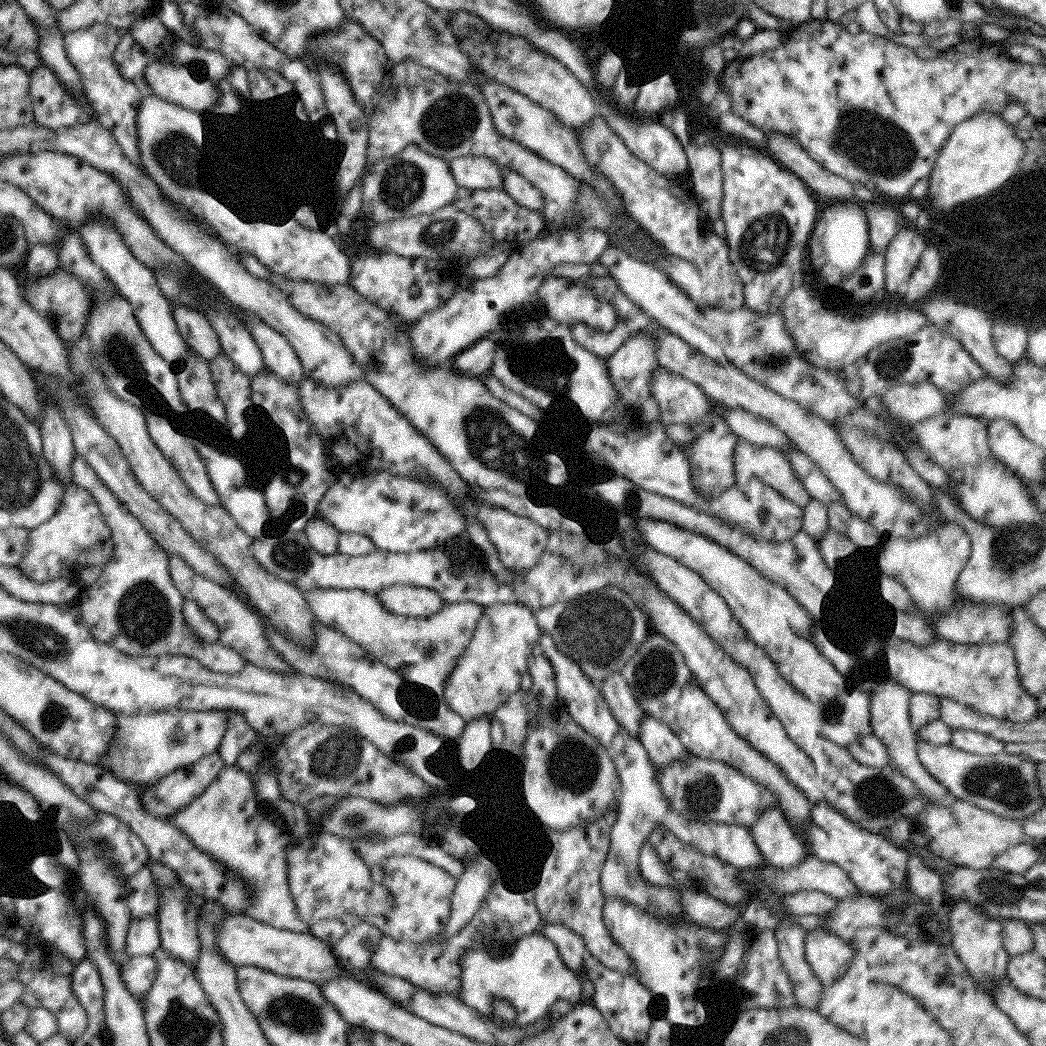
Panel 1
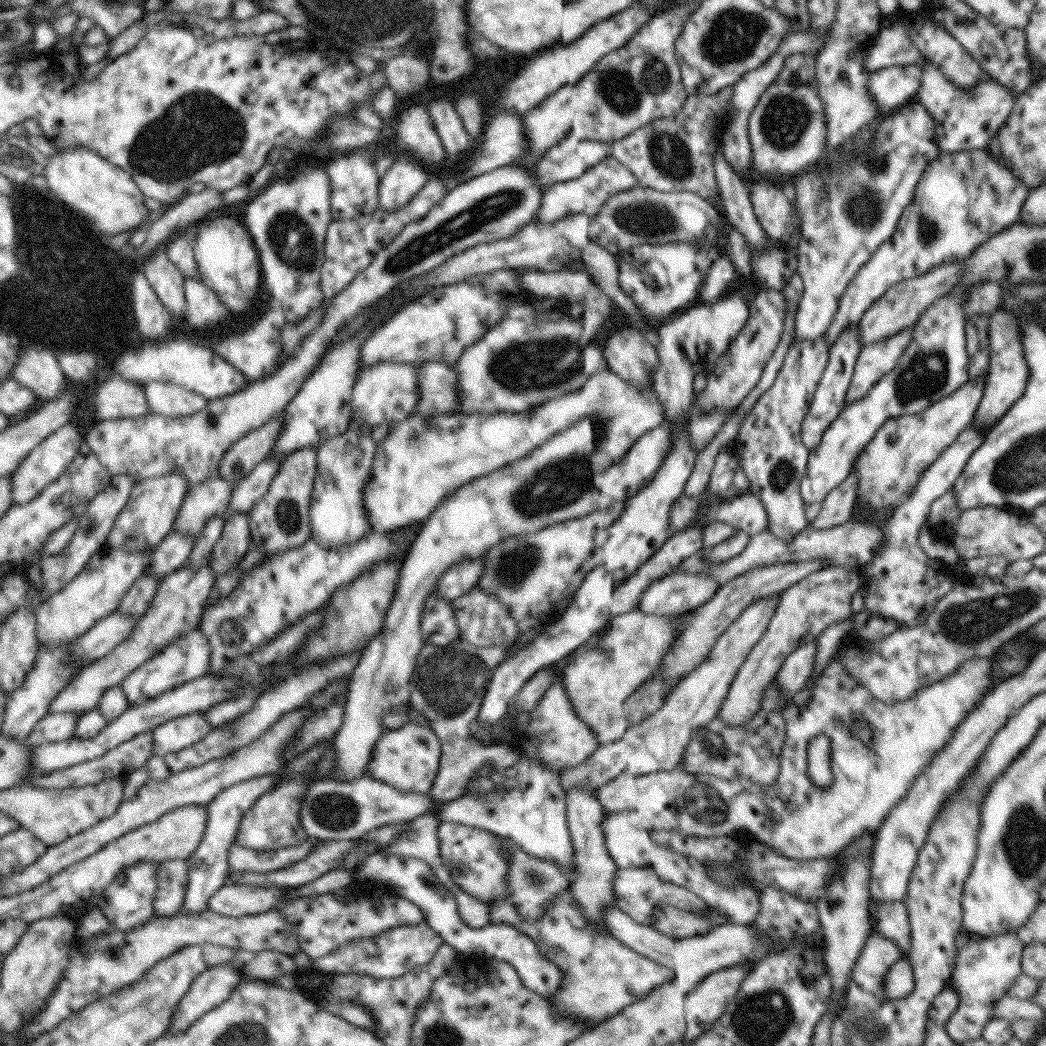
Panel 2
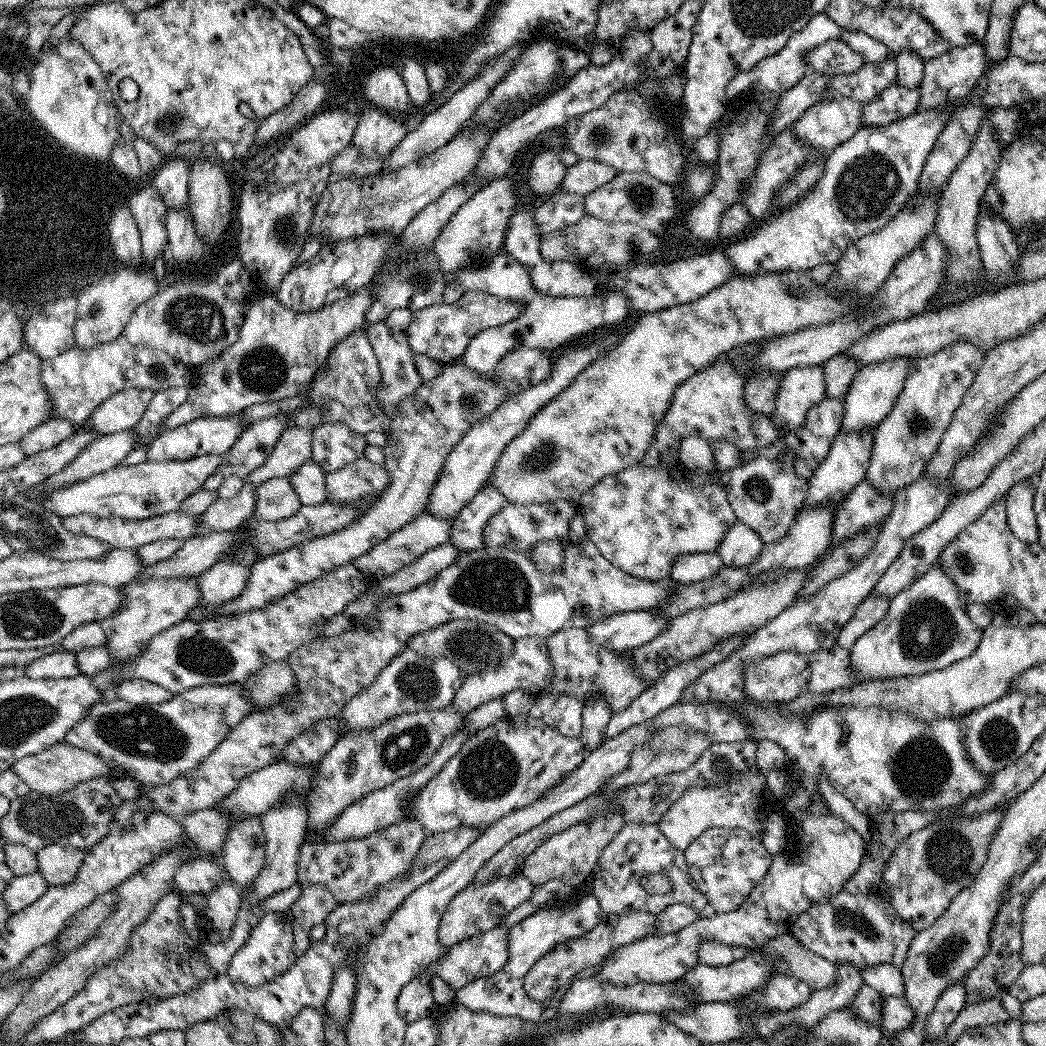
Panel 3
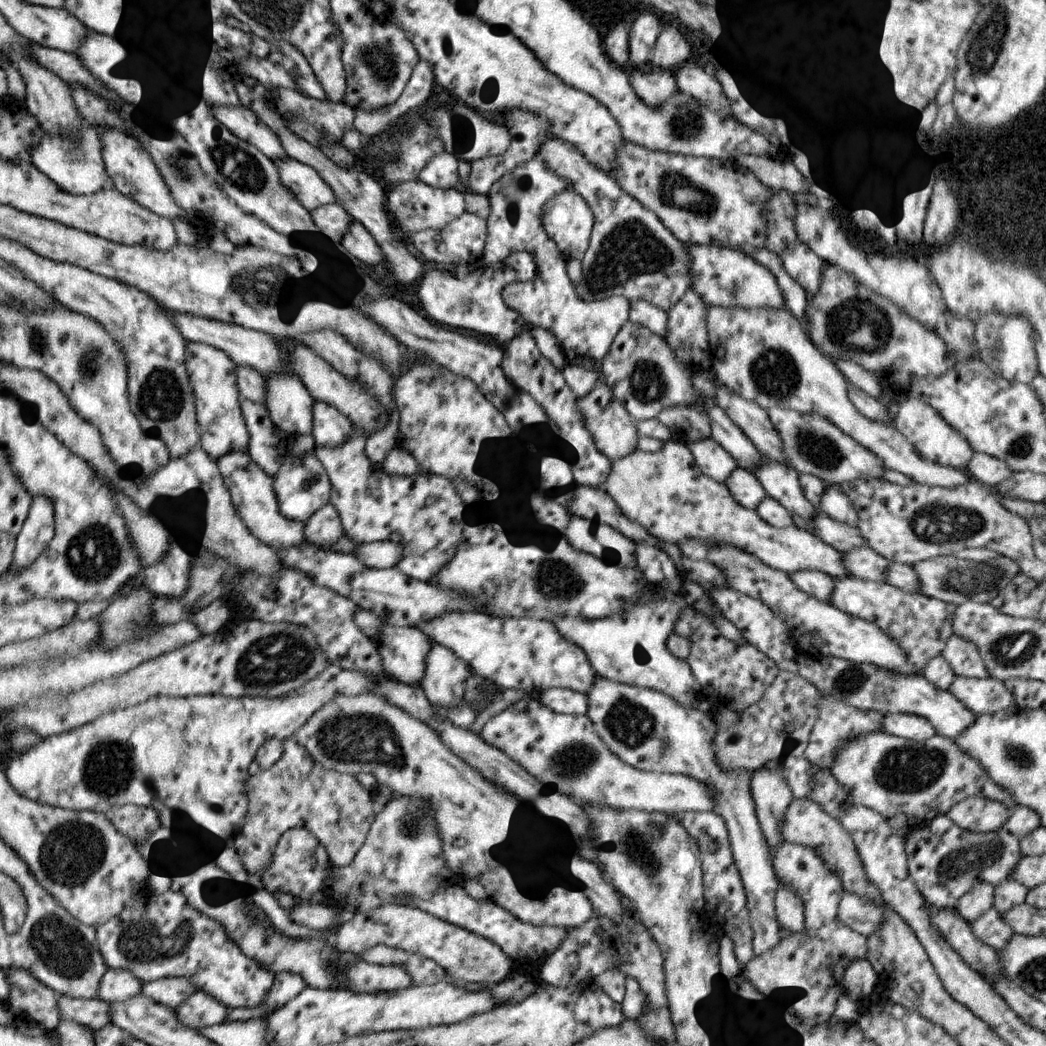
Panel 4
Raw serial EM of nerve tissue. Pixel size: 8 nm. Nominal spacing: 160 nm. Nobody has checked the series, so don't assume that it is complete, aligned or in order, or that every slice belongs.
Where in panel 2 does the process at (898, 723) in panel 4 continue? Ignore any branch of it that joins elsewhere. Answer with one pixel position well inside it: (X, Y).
(173, 737)

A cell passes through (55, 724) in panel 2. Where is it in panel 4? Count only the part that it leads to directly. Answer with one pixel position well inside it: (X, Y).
(984, 696)

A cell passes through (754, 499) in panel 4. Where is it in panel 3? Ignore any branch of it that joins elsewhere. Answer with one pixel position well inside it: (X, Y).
(308, 482)

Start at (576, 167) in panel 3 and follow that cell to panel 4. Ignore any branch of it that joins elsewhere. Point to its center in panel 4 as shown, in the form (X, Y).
(442, 172)

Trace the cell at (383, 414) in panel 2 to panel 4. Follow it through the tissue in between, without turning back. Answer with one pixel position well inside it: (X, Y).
(714, 462)

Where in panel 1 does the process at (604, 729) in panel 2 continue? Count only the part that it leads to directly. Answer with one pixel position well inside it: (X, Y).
(425, 651)

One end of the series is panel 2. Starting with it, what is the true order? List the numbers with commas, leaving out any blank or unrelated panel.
2, 1, 3, 4

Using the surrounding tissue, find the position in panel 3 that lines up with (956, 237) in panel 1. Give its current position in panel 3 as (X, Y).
(104, 224)

